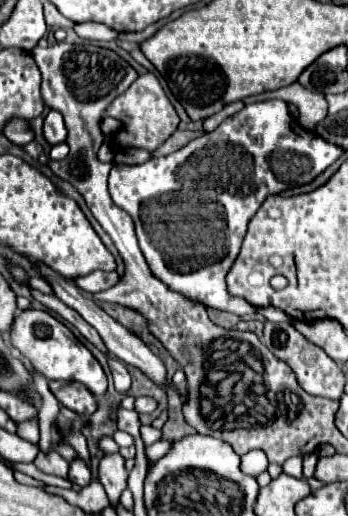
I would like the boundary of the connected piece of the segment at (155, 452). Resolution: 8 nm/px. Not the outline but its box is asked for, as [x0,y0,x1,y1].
[145,442,169,462]

